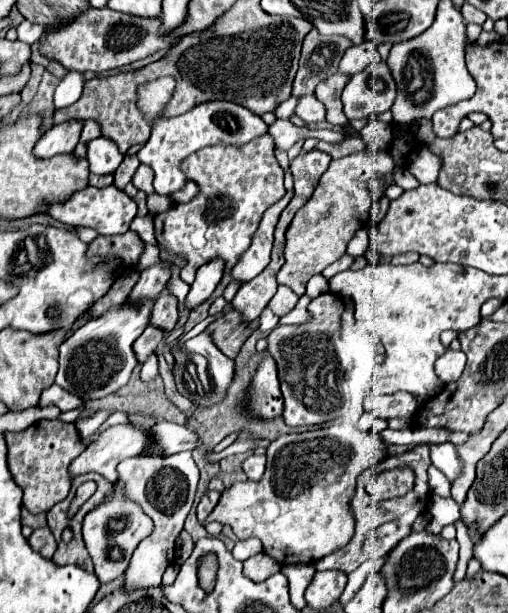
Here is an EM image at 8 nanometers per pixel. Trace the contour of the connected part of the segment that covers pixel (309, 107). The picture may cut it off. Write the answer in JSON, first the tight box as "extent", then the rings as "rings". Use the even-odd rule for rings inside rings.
{"extent":[296,95,324,123],"rings":[[[304,95],[300,97],[296,115],[304,123],[324,123],[324,105],[314,95]]]}

